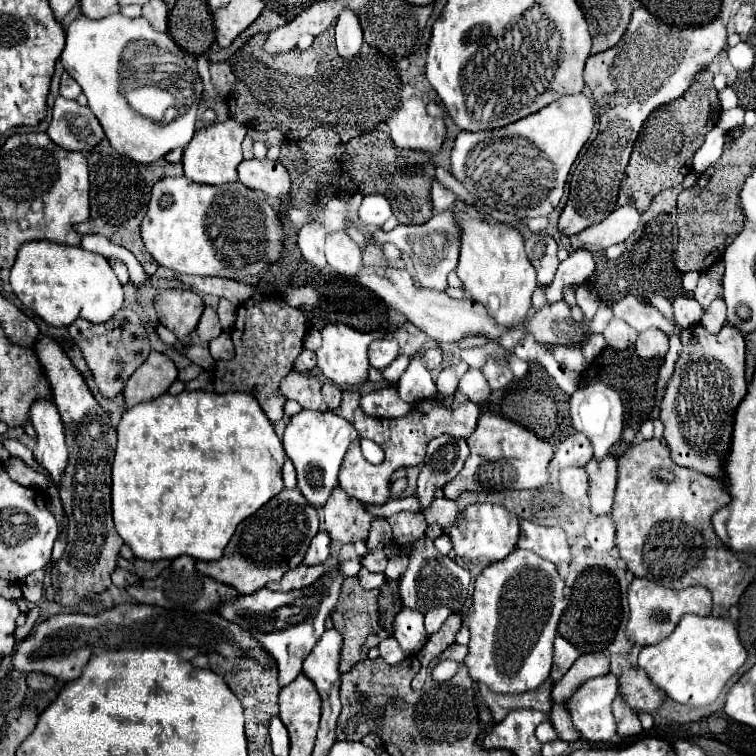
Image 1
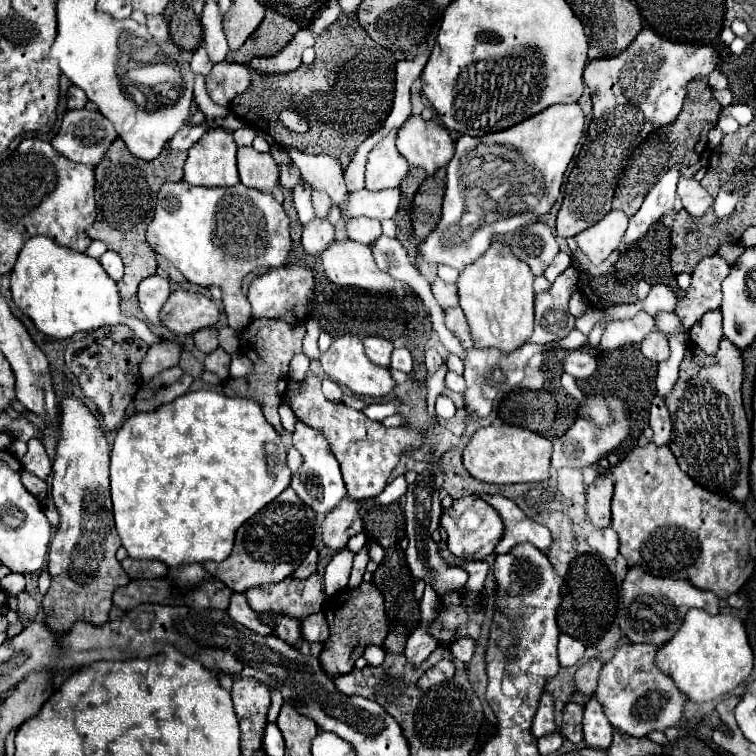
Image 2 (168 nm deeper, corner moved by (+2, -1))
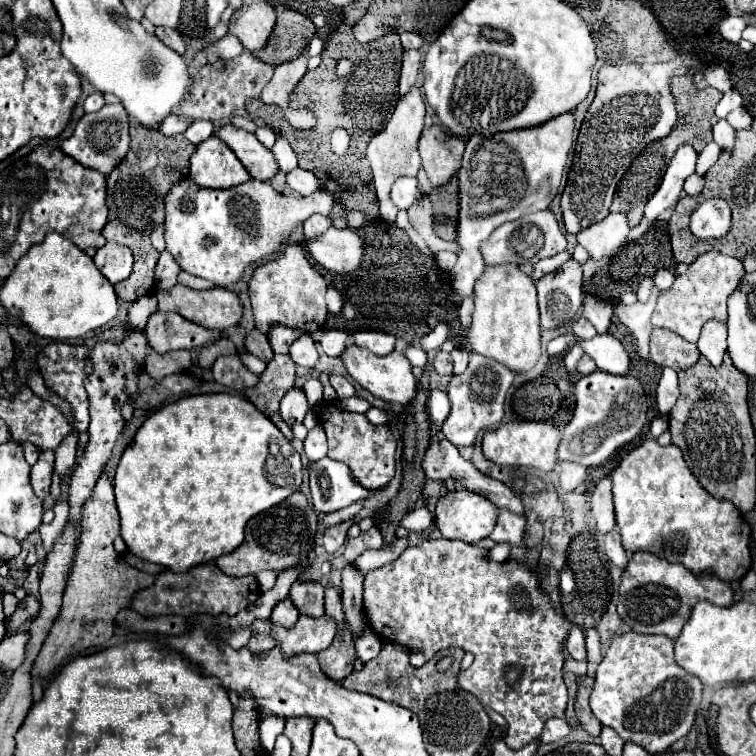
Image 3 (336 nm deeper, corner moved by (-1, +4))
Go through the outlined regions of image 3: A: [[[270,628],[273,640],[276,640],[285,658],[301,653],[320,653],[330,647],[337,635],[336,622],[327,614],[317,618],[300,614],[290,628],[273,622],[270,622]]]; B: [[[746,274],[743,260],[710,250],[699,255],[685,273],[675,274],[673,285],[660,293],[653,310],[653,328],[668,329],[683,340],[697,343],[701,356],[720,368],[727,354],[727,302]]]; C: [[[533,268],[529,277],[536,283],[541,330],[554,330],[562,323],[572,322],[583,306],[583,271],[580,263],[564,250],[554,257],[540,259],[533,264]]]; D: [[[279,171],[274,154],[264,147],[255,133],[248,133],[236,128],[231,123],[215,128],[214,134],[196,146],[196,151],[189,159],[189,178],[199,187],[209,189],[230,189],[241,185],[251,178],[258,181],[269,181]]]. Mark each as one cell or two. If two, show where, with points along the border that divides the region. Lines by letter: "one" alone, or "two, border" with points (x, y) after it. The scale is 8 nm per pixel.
A: one
B: two, border (726, 324), (719, 320), (709, 319), (701, 327), (697, 342)
C: two, border (571, 258), (567, 258), (557, 268), (547, 272), (535, 282)
D: two, border (214, 133), (234, 153), (251, 177)

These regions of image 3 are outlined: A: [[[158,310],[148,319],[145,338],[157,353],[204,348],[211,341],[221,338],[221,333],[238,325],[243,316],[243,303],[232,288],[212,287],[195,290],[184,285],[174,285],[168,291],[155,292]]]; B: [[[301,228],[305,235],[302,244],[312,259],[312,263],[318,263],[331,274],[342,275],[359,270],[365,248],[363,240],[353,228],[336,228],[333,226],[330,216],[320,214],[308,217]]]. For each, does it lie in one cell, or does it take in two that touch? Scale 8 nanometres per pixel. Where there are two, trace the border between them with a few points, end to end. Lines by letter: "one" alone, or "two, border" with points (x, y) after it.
A: two, border (158, 310), (172, 311), (189, 321), (200, 324), (208, 329), (216, 330), (220, 334)
B: two, border (332, 226), (314, 237), (305, 237)

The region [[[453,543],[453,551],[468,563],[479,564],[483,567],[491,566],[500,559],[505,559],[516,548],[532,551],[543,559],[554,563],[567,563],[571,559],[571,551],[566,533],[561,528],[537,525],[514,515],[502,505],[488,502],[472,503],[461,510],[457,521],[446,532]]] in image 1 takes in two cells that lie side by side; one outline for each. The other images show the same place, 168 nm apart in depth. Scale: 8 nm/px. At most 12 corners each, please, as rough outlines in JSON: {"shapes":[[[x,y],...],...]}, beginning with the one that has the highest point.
{"shapes":[[[472,503],[446,532],[468,563],[491,566],[517,548],[520,518]],[[522,518],[517,548],[554,566],[571,559],[561,528]]]}

